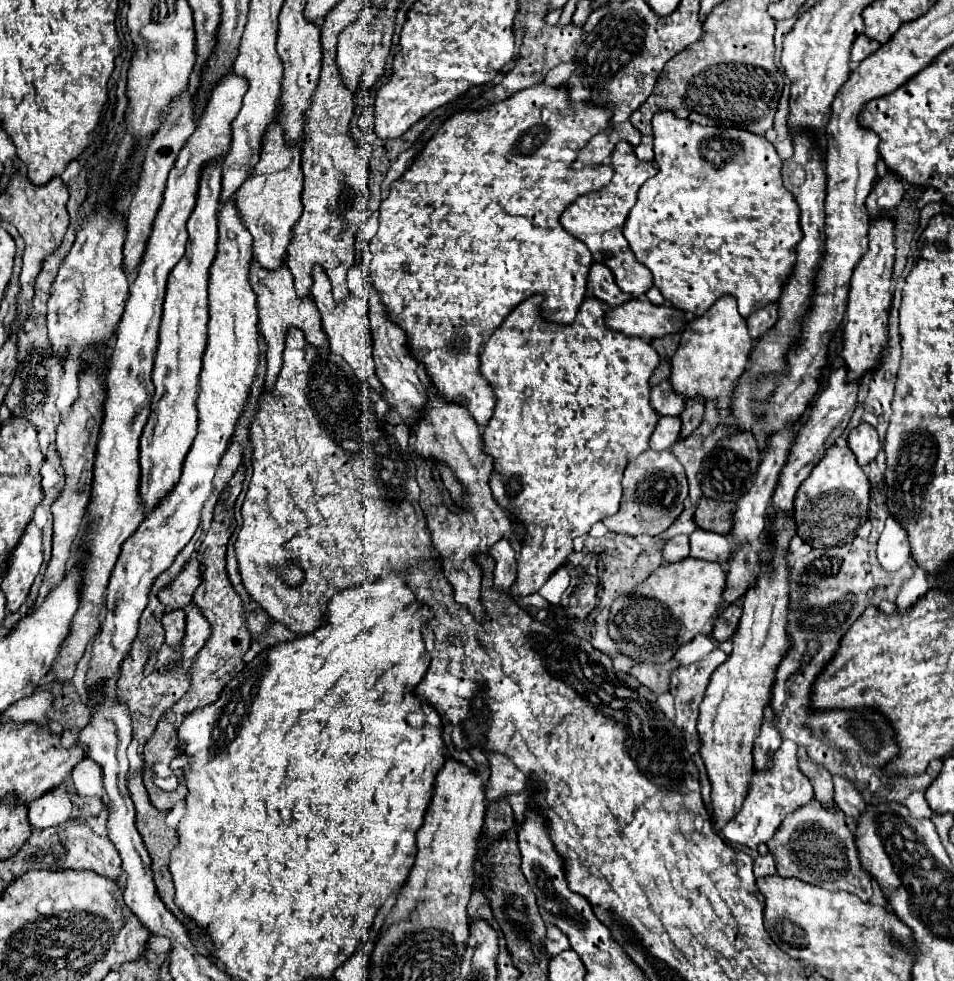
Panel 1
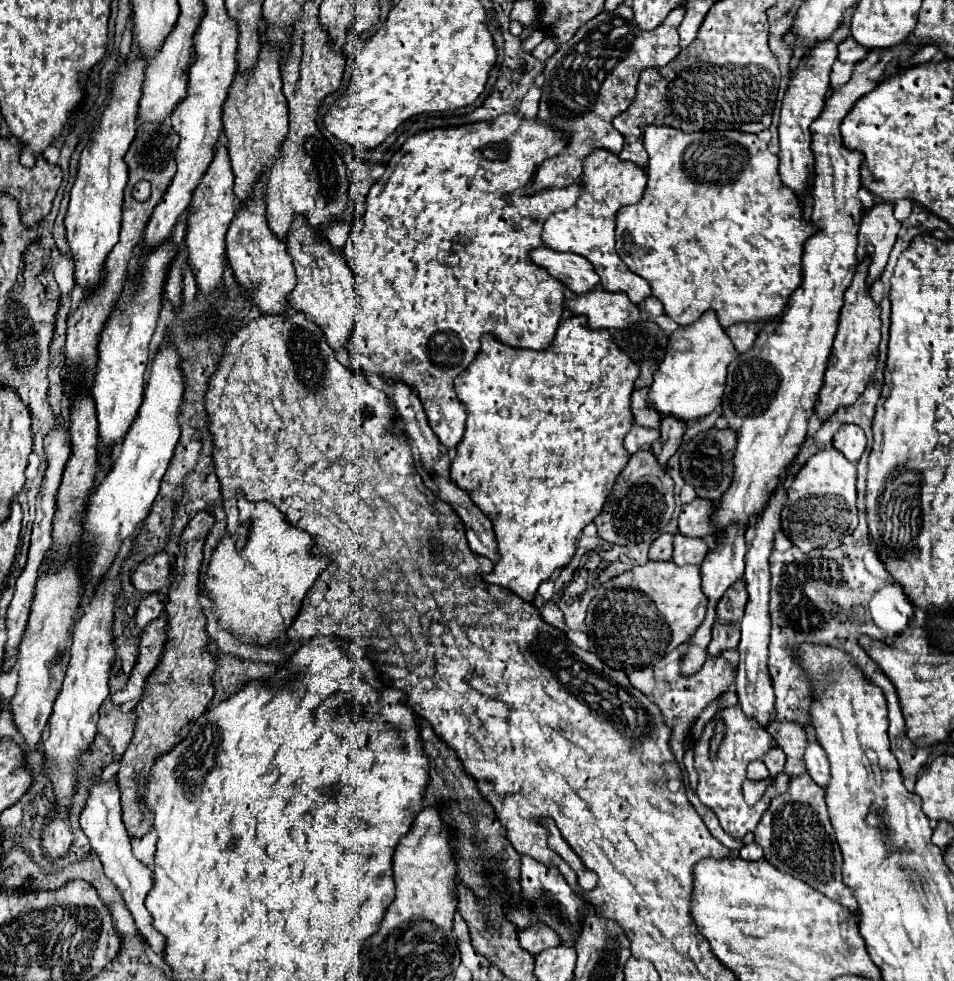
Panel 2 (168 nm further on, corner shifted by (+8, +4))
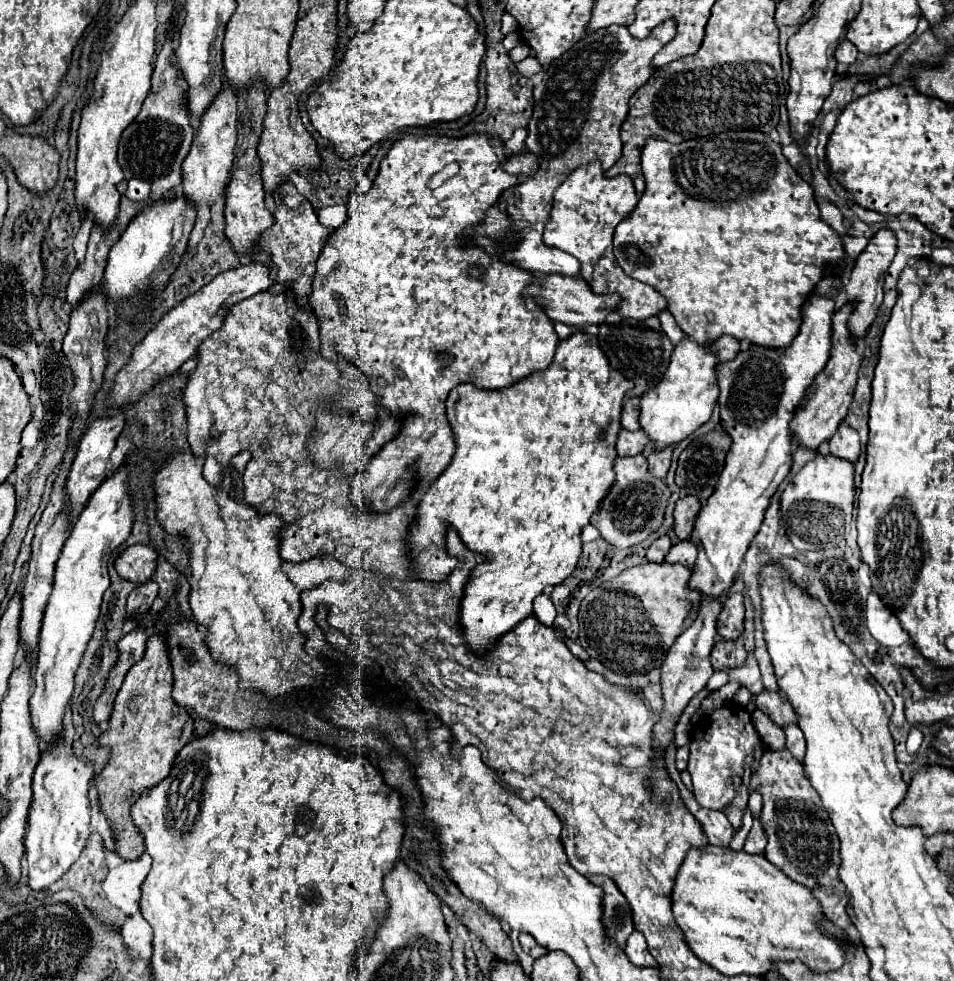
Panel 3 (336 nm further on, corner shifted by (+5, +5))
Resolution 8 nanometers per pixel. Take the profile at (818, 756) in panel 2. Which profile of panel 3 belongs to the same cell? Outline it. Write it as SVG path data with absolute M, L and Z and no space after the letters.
M794 723L792 725L786 725L782 727L784 733L786 733L786 749L800 761L804 759L804 733L800 731L800 727L796 727Z

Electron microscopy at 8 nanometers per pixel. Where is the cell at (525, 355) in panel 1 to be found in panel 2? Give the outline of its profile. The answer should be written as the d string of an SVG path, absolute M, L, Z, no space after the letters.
M569 316L559 324L559 330L555 334L555 340L545 350L525 350L525 348L513 348L497 340L493 334L485 334L481 338L481 350L475 356L475 360L455 378L455 390L459 400L463 400L467 408L467 428L463 434L463 440L457 444L457 454L451 462L451 478L457 482L459 488L467 490L469 496L475 500L477 506L491 518L495 536L499 540L499 554L501 560L495 564L491 574L483 574L483 580L487 584L497 584L501 588L511 590L525 602L531 602L539 584L547 578L551 578L555 568L563 568L569 564L571 556L575 554L575 542L581 530L595 520L595 516L603 510L605 500L619 476L619 472L625 468L629 460L629 452L623 446L623 438L633 426L633 412L631 412L631 394L633 394L633 382L639 376L639 364L633 362L621 348L617 348L613 336L609 330L591 330L587 326L585 316Z

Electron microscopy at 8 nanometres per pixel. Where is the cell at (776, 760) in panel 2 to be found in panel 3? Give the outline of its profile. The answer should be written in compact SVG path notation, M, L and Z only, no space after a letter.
M764 749L760 767L750 775L750 787L762 795L762 823L766 829L768 845L764 857L780 867L792 881L810 889L814 899L822 905L824 915L842 929L850 927L846 915L844 885L838 879L840 867L840 841L832 827L820 797L812 791L808 779L804 779L804 767L786 749Z

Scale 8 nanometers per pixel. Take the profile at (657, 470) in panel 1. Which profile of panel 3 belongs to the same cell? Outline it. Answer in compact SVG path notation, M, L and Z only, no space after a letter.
M622 429L618 433L616 453L618 453L618 457L624 457L624 459L614 461L616 481L614 481L612 489L608 491L608 495L604 497L600 509L590 519L590 523L600 531L600 535L608 543L612 543L620 549L642 543L652 531L656 531L662 525L664 509L666 509L666 503L670 497L668 485L662 479L656 479L650 475L648 461L644 455L640 455L642 451L644 451L644 435L640 435L640 431Z

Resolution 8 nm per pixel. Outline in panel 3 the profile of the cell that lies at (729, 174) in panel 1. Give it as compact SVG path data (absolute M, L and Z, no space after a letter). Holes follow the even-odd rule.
M728 131L728 133L712 137L712 139L690 139L680 145L664 143L660 139L648 139L648 143L642 149L640 165L642 165L642 173L646 179L644 195L640 197L630 219L624 219L614 231L614 255L616 255L616 261L622 267L622 271L628 277L632 277L640 283L646 283L646 285L654 287L658 293L662 293L670 303L670 313L674 315L678 327L696 343L708 345L708 343L714 343L722 335L730 335L738 341L746 339L752 345L766 347L766 349L788 347L792 343L792 339L798 335L798 329L802 325L802 307L804 307L806 299L814 293L818 281L824 279L824 273L828 269L836 269L844 261L846 251L842 247L840 235L822 221L818 205L814 201L814 189L792 169L792 165L780 151L780 145L760 131ZM732 187L738 193L750 193L750 197L742 197L742 195L734 197L736 193L732 191L732 195L728 195L726 201L722 201L720 205L714 205L716 203L714 197L716 197L718 189L732 189Z

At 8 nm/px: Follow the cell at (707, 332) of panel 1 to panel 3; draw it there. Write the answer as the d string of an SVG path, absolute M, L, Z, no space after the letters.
M730 335L720 337L716 343L710 345L698 345L696 341L682 339L672 353L670 365L664 373L664 379L646 391L640 401L640 429L648 437L648 447L644 449L646 453L660 451L664 447L670 447L682 439L686 439L690 433L694 433L700 425L704 425L718 399L718 387L716 387L716 355L718 361L732 361L740 351L740 341L732 339Z

